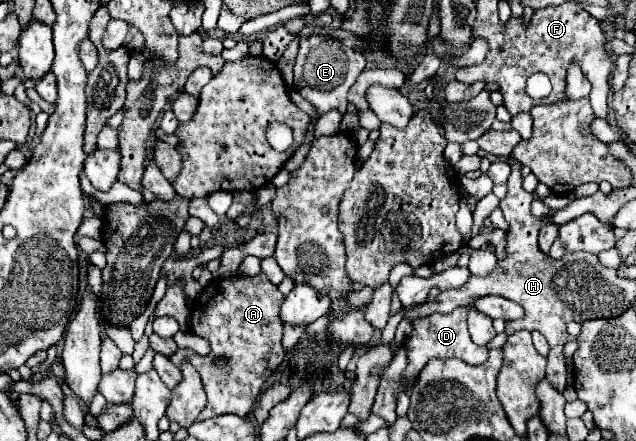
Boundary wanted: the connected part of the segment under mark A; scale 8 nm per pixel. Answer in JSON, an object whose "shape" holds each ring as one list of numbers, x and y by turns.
{"shape":[[265,273,255,277,233,275,227,279,213,279,201,291,199,299,195,299,189,331,205,337,211,345,211,353,203,357,195,351,181,349,171,357,171,361,177,365,189,361,201,375,203,389,207,393,207,405,197,421,225,413,247,417,255,407,265,379,285,357,285,347,281,343,283,321,279,317,283,299,285,297,281,291,269,283,269,279,265,279]]}

